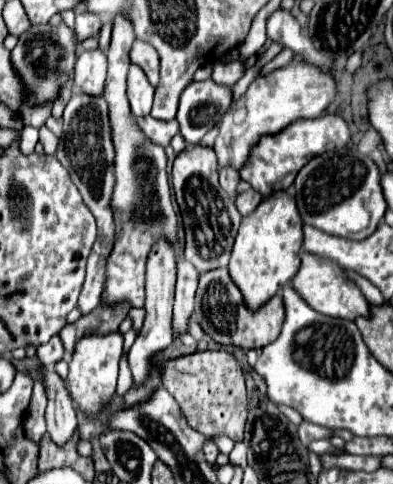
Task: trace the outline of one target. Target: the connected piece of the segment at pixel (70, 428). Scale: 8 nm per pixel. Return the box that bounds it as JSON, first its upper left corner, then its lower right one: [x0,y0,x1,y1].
[42,367,76,447]

